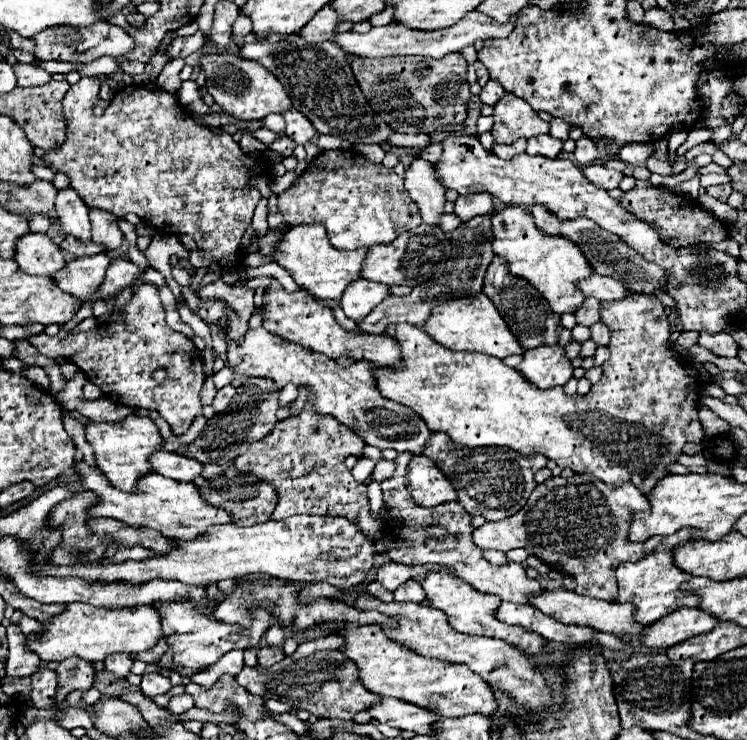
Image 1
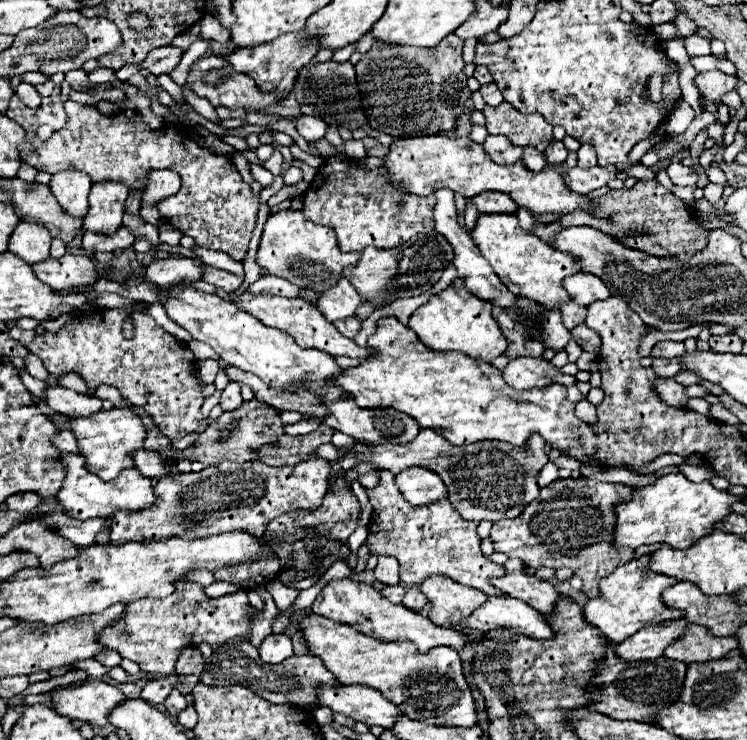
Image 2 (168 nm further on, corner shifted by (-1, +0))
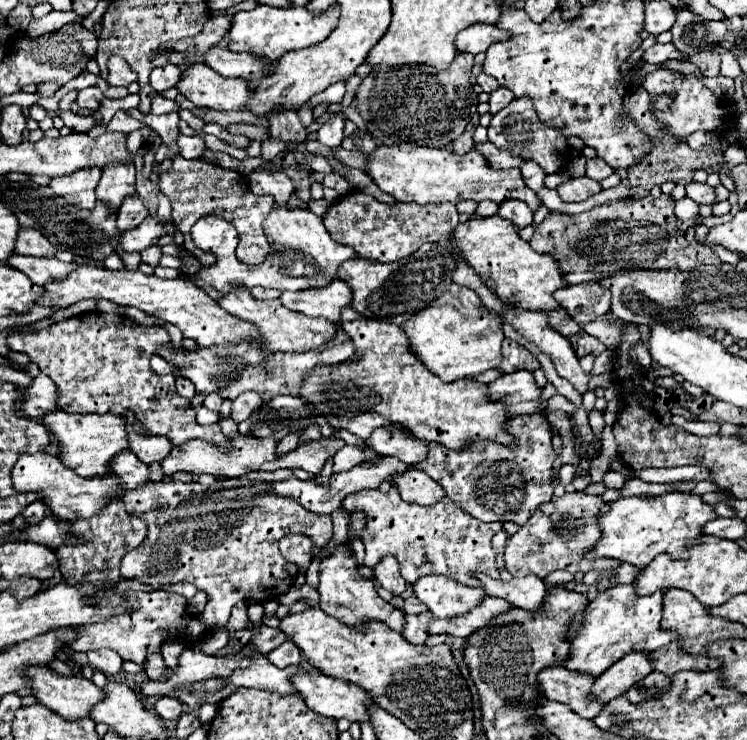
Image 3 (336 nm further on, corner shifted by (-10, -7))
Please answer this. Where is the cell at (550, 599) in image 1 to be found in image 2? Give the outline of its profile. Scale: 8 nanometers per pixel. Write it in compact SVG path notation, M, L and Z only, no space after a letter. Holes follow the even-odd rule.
M525 570L507 572L505 576L491 580L491 584L507 596L527 602L541 614L551 614L559 598L559 592L553 588L553 584L543 582L537 576L527 576Z

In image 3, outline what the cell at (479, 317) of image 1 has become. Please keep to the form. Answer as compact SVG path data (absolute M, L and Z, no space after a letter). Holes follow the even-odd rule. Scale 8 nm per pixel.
M452 283L452 287L440 295L440 299L436 299L436 303L430 303L428 307L424 307L424 311L418 311L416 315L412 315L412 319L408 319L408 323L402 325L402 329L408 335L410 347L412 351L420 357L420 361L432 369L442 381L456 381L462 377L476 377L488 369L496 369L502 361L502 319L498 313L488 311L480 297L476 295L476 291L456 285Z

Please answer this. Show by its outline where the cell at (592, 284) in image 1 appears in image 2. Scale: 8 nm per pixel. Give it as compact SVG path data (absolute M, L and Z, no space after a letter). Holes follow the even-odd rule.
M577 272L569 278L565 278L563 288L571 296L571 300L581 306L589 306L595 300L605 300L611 296L607 286L597 276L583 274L583 272Z

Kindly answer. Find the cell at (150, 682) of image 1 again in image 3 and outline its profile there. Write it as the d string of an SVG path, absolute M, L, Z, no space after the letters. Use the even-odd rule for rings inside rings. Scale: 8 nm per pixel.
M160 697L156 701L154 709L156 709L156 715L162 717L164 721L174 721L182 713L182 703L178 699L174 699L174 697Z

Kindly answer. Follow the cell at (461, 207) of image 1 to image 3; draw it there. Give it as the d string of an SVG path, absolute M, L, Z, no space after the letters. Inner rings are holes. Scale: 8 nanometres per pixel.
M508 199L508 201L500 203L498 215L504 217L504 219L508 219L508 221L512 221L518 229L524 229L526 225L532 223L532 215L534 213L530 211L530 207L526 203L520 203L516 199Z

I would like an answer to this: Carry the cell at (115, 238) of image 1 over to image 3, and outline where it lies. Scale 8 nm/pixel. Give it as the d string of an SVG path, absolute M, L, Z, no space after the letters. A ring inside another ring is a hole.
M116 163L116 167L106 167L96 187L96 199L102 201L108 207L108 211L116 213L122 201L136 193L134 179L136 169L132 163Z

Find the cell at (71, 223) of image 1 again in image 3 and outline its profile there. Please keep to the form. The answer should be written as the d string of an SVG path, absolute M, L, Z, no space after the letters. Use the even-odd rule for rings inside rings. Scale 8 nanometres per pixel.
M90 167L84 171L74 171L72 175L64 175L60 179L52 179L50 187L58 197L64 197L70 205L80 209L94 209L94 189L100 181L100 175L102 171L98 167Z

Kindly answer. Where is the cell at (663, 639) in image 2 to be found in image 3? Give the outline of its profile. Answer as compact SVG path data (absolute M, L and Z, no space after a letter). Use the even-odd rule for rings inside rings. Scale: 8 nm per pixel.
M632 651L624 655L620 661L616 661L608 671L604 671L596 683L594 683L594 697L598 701L612 701L614 697L622 695L628 687L644 679L648 673L652 673L652 659L646 651Z

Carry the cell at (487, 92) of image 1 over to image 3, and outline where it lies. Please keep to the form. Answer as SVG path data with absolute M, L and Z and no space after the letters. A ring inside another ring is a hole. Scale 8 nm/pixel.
M498 87L496 91L492 91L490 93L490 113L494 115L494 113L498 113L502 107L506 107L510 101L514 99L514 95L512 95L512 91L508 91L508 89L504 89L504 87Z

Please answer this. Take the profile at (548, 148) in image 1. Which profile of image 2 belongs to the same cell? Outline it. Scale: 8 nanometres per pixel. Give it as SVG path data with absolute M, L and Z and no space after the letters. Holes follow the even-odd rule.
M525 148L523 156L521 156L523 164L527 164L527 168L531 168L533 172L539 172L545 168L545 154L541 154L537 148Z

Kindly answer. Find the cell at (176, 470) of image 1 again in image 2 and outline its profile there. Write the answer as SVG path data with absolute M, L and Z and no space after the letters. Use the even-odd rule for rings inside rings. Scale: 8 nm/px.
M147 450L135 452L135 468L141 472L141 476L147 476L147 478L165 476L175 470L175 466L169 466L167 460L161 458L161 454L147 452Z

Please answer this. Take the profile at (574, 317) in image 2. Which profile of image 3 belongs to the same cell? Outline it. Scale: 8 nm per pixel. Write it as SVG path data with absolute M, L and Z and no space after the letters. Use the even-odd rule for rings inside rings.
M562 307L548 311L548 319L552 319L552 325L554 325L562 335L566 335L566 337L576 335L576 333L582 333L582 327L580 327L572 317L568 317Z

